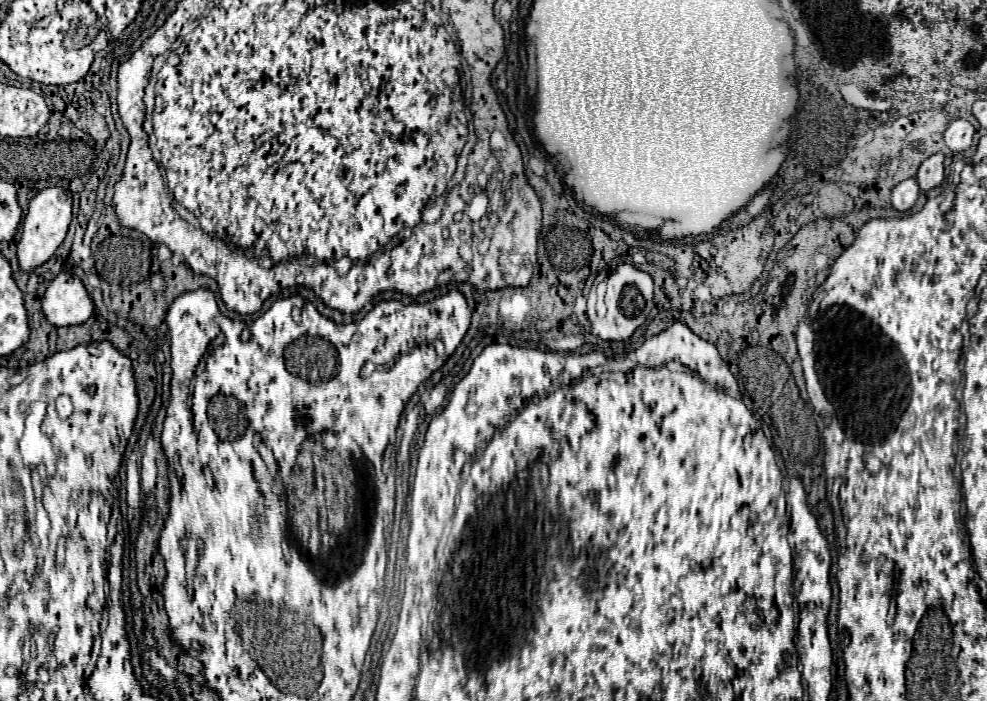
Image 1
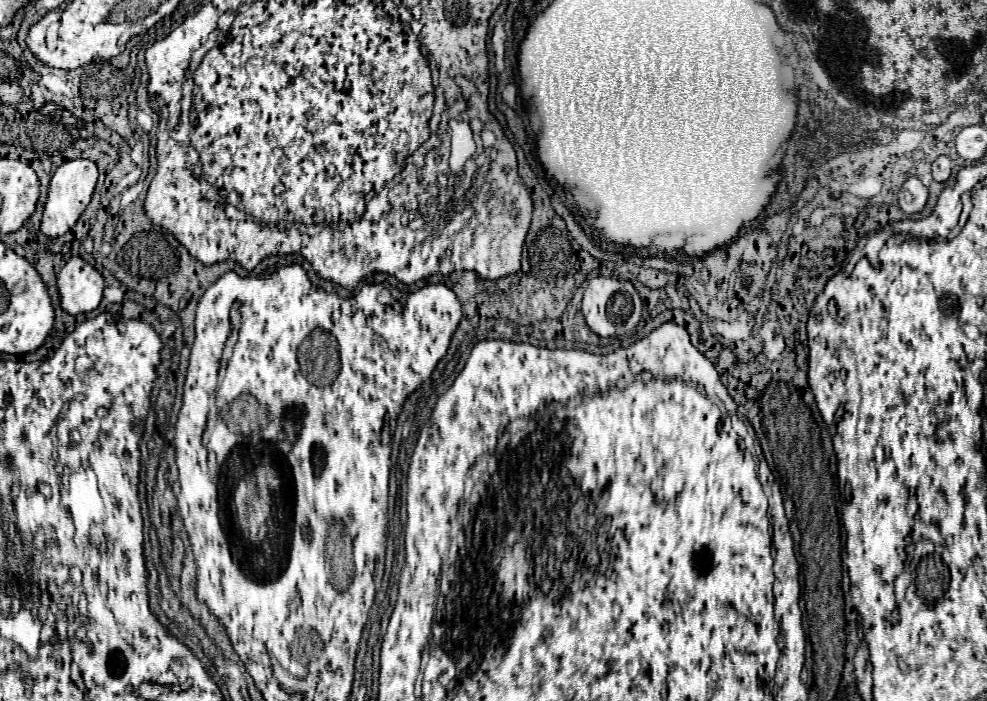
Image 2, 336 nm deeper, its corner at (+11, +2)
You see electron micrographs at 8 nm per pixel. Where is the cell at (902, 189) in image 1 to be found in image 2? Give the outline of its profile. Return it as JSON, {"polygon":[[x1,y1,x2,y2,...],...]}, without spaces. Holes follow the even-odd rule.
{"polygon":[[908,178,898,194,898,204,906,214,916,214,926,206,928,188,918,178]]}

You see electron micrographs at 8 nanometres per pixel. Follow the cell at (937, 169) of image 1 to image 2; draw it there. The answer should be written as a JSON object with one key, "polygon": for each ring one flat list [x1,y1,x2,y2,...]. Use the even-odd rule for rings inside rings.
{"polygon":[[940,156,934,164,932,164,932,176,936,182,946,182,950,178,952,166,950,166,950,158,948,156]]}

